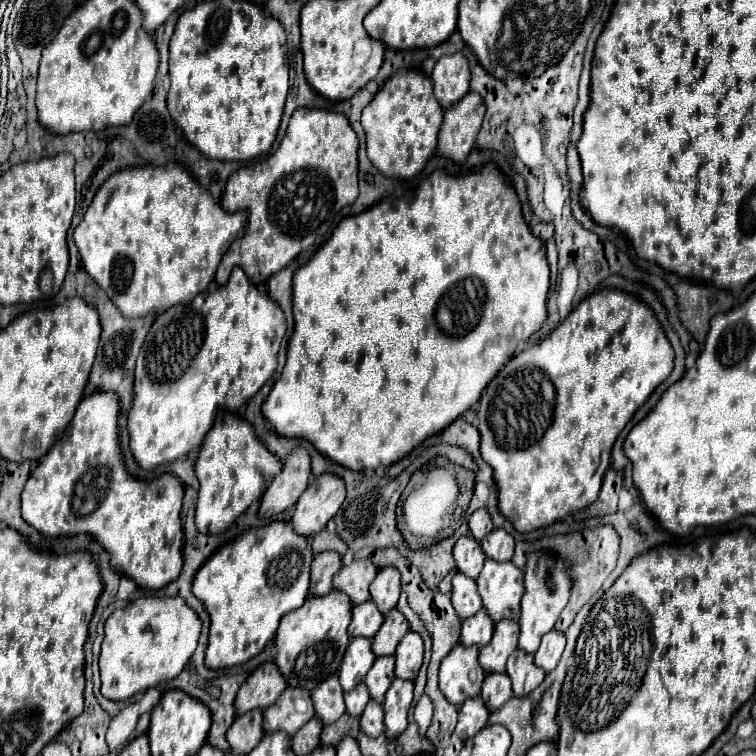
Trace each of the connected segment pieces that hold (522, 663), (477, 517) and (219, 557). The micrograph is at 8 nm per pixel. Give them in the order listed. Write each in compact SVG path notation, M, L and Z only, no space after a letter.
M519 648L507 660L507 674L513 680L513 694L515 696L527 696L545 678L545 672L541 672L541 668L535 666L533 654L527 654Z
M479 508L469 516L469 532L475 540L481 542L491 530L493 530L493 522L491 522L491 516L485 508Z
M285 520L243 530L231 544L219 548L193 580L193 594L205 602L211 616L205 666L231 668L255 658L273 640L281 616L305 602L311 562L307 538L297 536Z

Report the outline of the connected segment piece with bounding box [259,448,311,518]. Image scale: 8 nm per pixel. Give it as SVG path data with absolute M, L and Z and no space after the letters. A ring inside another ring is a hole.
M295 448L283 462L283 470L273 478L269 488L261 498L259 516L271 518L293 506L303 490L307 488L307 480L311 476L309 454L305 448Z

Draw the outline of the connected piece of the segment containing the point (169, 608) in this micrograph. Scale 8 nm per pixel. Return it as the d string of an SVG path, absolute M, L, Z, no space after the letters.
M139 598L123 610L115 610L105 622L105 638L101 644L101 694L109 700L127 700L159 682L177 676L197 648L201 618L185 600Z

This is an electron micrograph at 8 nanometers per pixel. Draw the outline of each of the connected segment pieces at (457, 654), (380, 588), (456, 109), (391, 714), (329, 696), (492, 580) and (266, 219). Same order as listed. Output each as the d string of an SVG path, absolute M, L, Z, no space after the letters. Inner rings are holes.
M457 644L441 662L439 688L445 698L455 706L461 706L473 696L479 696L485 672L479 666L477 656L479 646Z
M381 568L377 572L377 578L371 584L371 598L377 604L377 608L387 614L389 610L395 608L397 600L401 594L401 574L397 568Z
M467 92L457 104L449 106L439 130L439 152L453 162L463 162L475 144L483 116L485 102L477 92Z
M395 678L387 690L383 708L385 708L385 734L389 738L399 736L407 728L407 714L413 700L413 682Z
M333 674L329 680L323 680L311 694L315 714L323 724L333 724L345 712L343 702L343 688L339 684L339 676Z
M485 560L485 566L477 578L479 594L485 610L493 622L503 618L519 618L519 602L523 596L523 570L513 562Z
M319 108L295 110L279 148L254 166L233 172L227 180L221 206L227 212L247 210L249 226L245 236L223 256L217 282L223 286L233 266L241 266L251 282L261 284L295 260L299 252L327 236L333 218L359 196L357 152L359 142L345 114Z

